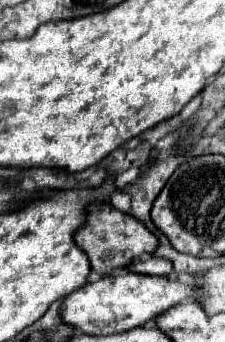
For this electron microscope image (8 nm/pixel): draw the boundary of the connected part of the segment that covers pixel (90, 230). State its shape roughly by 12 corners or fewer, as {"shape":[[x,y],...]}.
{"shape":[[90,208],[76,242],[108,276],[154,254],[158,238],[140,220]]}

